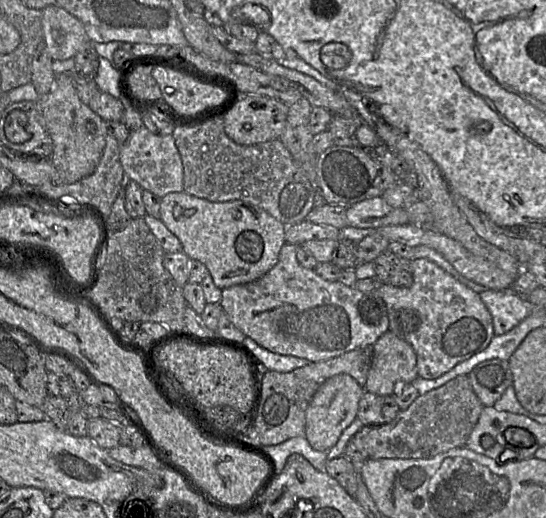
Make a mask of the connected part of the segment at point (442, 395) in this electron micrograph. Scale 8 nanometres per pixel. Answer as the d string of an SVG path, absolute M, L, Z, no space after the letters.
M461 375L441 387L419 395L407 409L400 410L392 422L363 426L354 435L354 444L360 451L366 452L366 460L381 458L429 459L451 449L465 447L483 407L483 404L474 393L467 375Z

